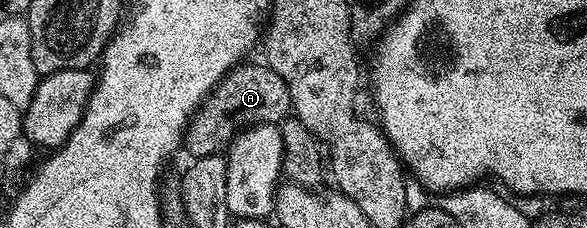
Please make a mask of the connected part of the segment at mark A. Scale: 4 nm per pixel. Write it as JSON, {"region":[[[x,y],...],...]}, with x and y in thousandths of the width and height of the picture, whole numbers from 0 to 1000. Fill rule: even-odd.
{"region":[[[411,276],[394,303],[324,518],[310,623],[312,649],[320,649],[322,693],[380,675],[409,570],[426,548],[470,548],[497,496],[494,399],[480,329],[455,276],[422,281]]]}

